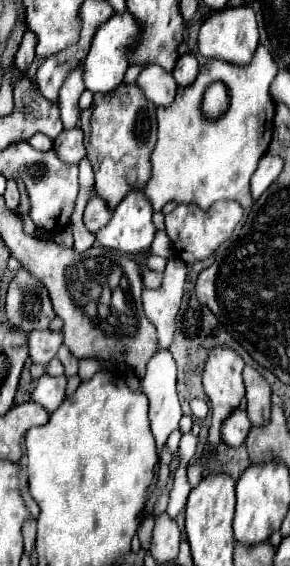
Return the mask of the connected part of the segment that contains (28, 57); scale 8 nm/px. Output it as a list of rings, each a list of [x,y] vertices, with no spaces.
[[[24,32],[24,38],[22,38],[22,44],[18,48],[18,54],[16,54],[16,70],[20,74],[26,74],[26,70],[30,68],[34,60],[34,34],[30,32]]]

